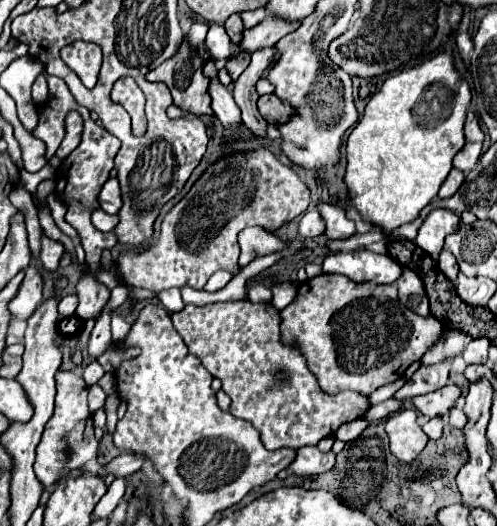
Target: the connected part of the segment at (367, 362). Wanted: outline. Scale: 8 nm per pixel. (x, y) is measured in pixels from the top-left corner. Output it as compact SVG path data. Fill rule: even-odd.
M329 273L301 283L295 299L279 315L281 343L301 351L319 387L329 395L341 391L369 395L401 379L407 367L419 361L443 335L443 325L435 317L419 317L399 307L395 283L355 283L345 275Z

